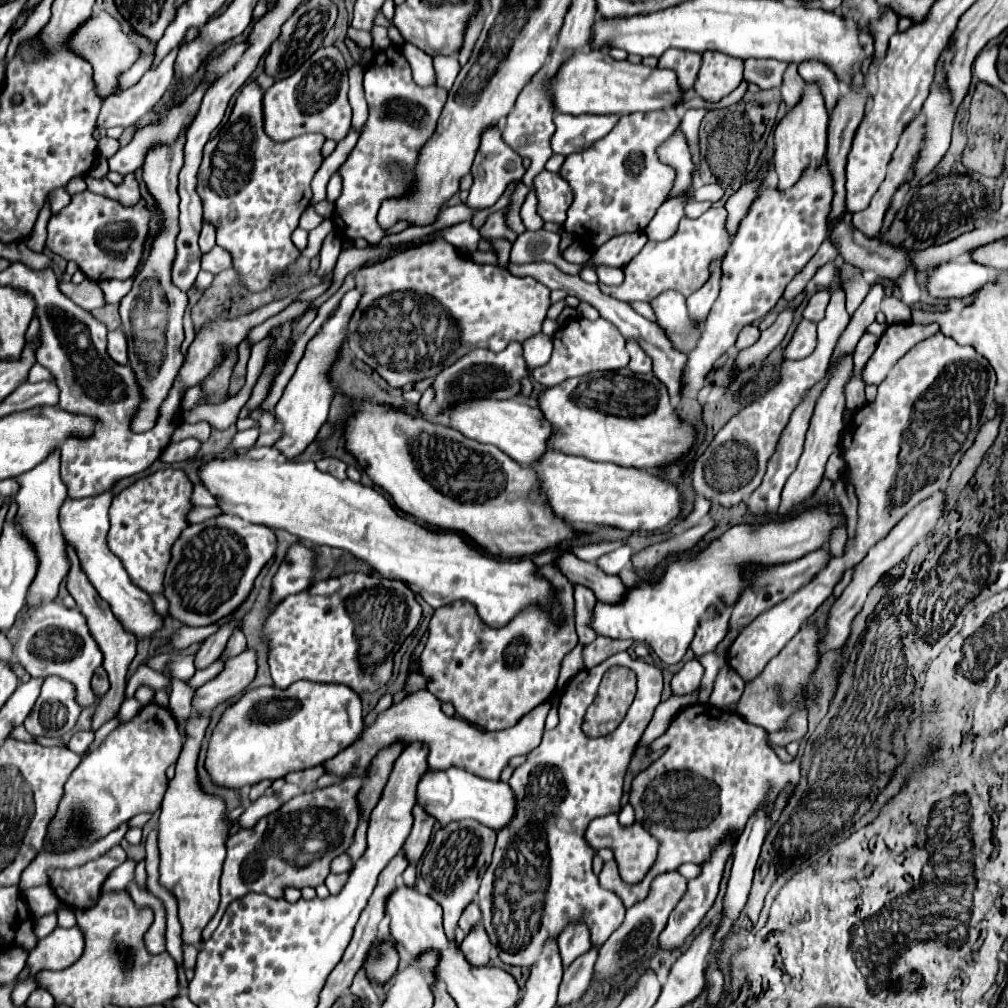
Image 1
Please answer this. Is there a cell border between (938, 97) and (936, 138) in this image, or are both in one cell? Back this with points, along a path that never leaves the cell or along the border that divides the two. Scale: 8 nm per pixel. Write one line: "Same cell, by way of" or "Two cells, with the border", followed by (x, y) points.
Same cell, by way of (939, 118)

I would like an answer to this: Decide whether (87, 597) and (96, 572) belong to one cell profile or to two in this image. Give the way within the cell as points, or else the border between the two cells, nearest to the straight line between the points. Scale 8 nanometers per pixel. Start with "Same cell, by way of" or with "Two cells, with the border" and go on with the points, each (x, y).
Two cells, with the border (68, 545), (75, 549), (79, 557), (80, 569), (87, 575), (97, 594), (105, 602), (108, 602), (112, 613), (121, 621), (124, 629), (130, 632)

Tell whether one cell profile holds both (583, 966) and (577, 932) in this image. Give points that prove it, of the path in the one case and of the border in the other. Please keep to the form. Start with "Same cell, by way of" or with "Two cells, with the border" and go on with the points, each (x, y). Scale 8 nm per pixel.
Two cells, with the border (564, 969), (568, 968), (581, 954), (586, 954), (591, 949), (592, 945)

